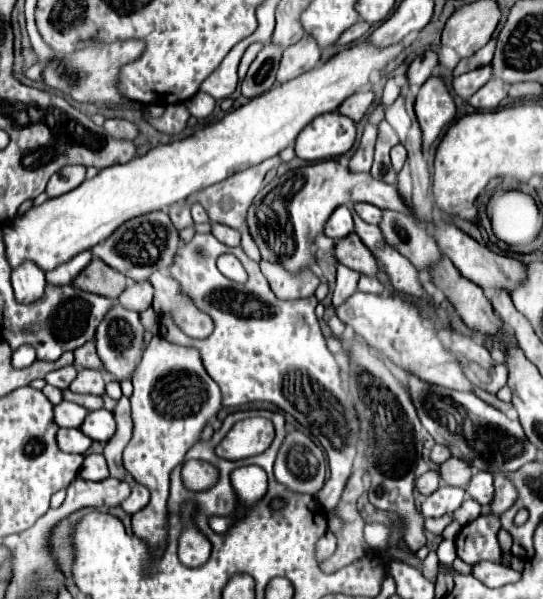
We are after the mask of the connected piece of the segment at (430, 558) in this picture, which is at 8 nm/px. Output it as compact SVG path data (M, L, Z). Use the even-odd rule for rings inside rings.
M431 549L429 555L425 557L425 571L423 571L423 575L425 575L427 579L431 579L431 581L435 581L435 569L437 569L437 563L439 563L437 553L435 553L435 549Z

